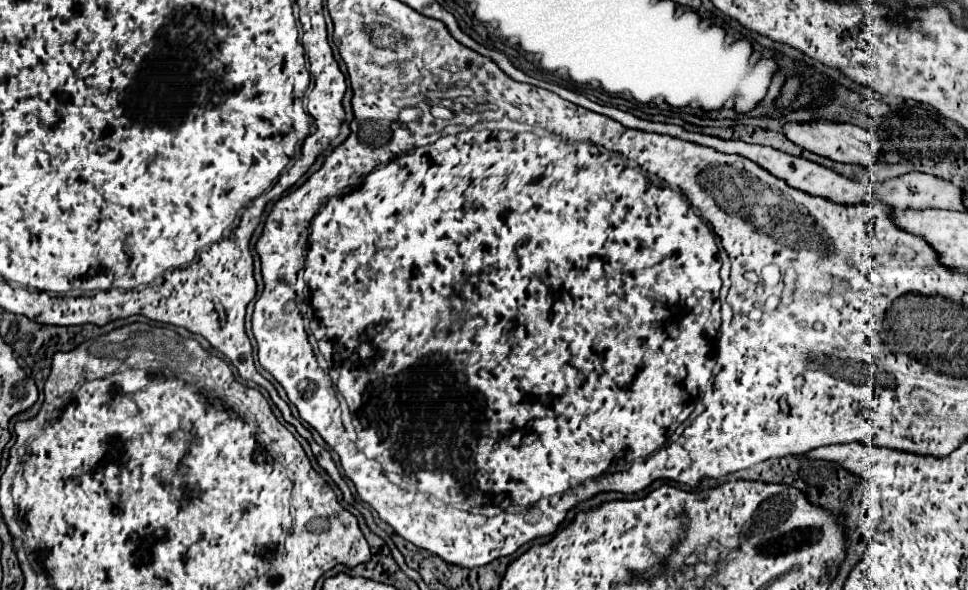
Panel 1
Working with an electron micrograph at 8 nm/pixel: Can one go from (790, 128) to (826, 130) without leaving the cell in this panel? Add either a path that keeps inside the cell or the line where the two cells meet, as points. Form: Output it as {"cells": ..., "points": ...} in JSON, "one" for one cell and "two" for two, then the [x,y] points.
{"cells":"one","points":[[808,132]]}

